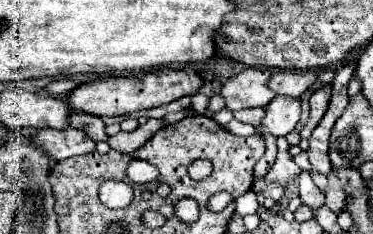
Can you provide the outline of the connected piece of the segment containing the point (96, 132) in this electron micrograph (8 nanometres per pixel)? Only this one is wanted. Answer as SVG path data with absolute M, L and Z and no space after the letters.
M72 111L72 115L70 115L70 127L82 129L92 141L108 141L108 135L104 131L104 123L96 115Z

